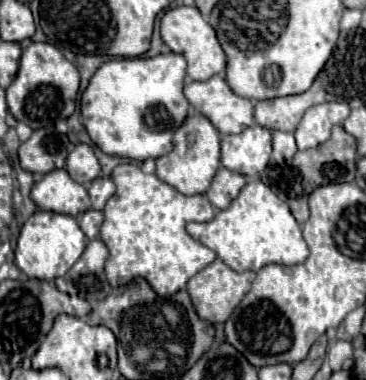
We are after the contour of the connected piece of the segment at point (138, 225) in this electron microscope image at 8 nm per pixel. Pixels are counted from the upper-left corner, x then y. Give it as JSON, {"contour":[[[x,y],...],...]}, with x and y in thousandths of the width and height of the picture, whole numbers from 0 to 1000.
{"contour":[[[429,418],[352,426],[309,445],[303,471],[320,503],[281,550],[287,582],[270,624],[298,655],[287,724],[303,755],[325,755],[369,729],[391,729],[429,776],[473,776],[593,676],[587,661],[549,645],[505,608],[516,582],[577,582],[587,571],[587,550],[560,513],[505,518],[440,476],[423,461],[423,424]]]}

